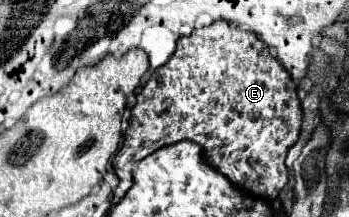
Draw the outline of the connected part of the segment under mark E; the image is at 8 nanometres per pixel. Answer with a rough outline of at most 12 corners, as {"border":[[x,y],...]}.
{"border":[[226,19],[180,37],[138,93],[112,165],[196,141],[278,199],[302,107],[290,73]]}

